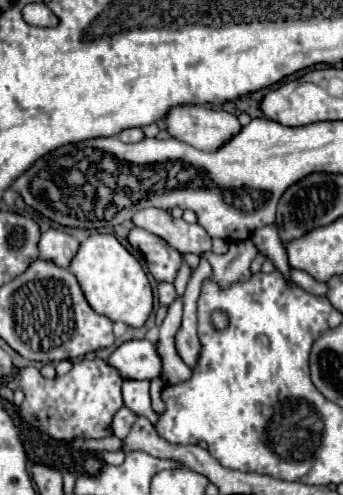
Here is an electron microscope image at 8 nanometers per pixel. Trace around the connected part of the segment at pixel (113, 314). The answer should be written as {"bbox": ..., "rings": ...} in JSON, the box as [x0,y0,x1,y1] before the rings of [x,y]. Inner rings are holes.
{"bbox":[70,234,152,326],"rings":[[[92,234],[88,236],[72,264],[70,272],[78,278],[80,288],[94,308],[94,312],[108,316],[112,322],[124,322],[128,326],[142,326],[152,312],[152,288],[140,262],[118,242],[114,234]]]}

